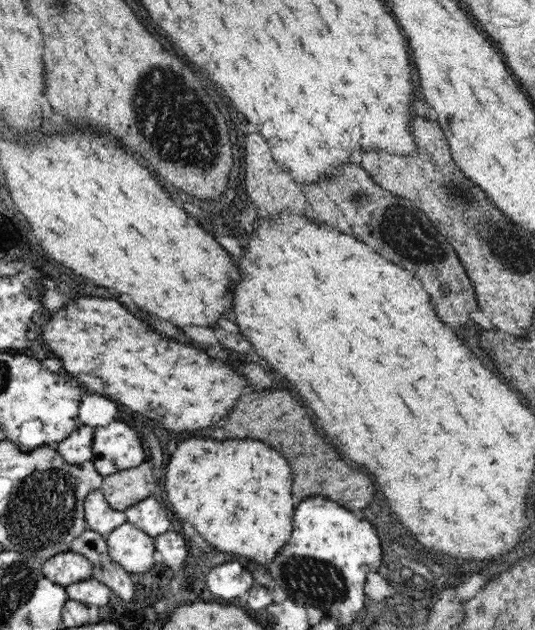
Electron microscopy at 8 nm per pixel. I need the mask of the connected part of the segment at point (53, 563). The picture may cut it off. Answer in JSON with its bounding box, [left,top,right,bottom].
[41,551,92,588]

